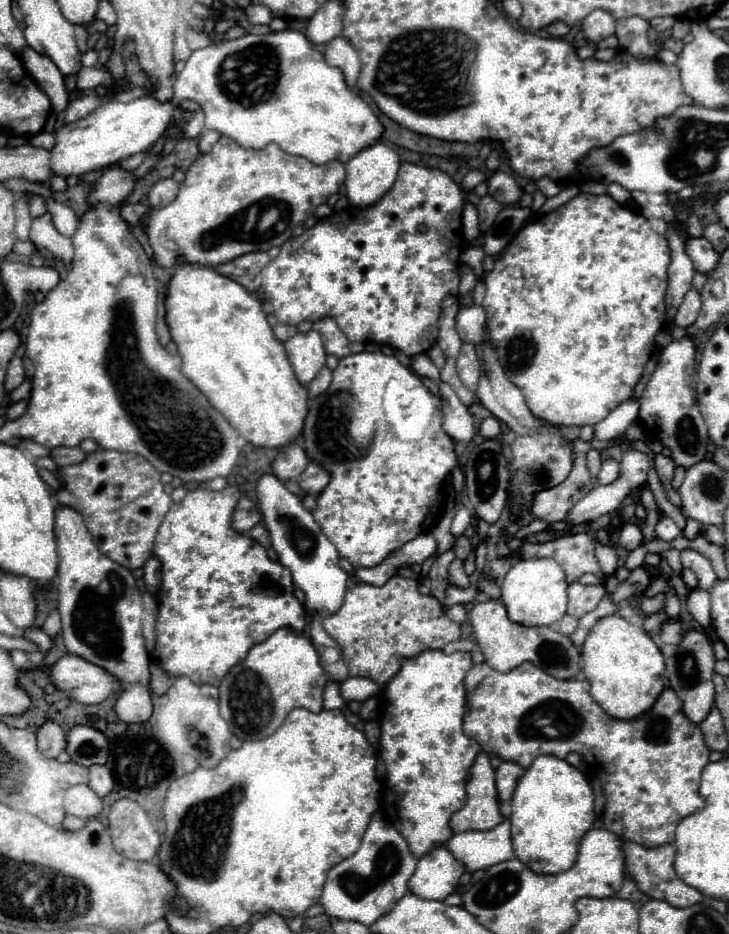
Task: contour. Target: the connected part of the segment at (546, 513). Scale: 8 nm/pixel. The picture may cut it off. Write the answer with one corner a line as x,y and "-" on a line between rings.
578,456
578,458
574,458
574,468
572,468
570,476
560,486
536,494
534,504
532,504
532,512
540,520
560,522
566,518
568,510
580,498
584,498
592,488
594,488
594,482
592,482
592,476
586,468
586,458

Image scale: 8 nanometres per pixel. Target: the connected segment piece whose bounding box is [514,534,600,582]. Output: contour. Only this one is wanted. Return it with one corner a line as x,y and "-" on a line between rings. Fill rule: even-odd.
572,534
572,536
564,536
546,544
528,544
524,542
524,546
520,550
514,552
516,558
554,558
564,574
568,582
574,582
578,576
586,574
586,572
600,572
598,560
594,556
594,538
590,534

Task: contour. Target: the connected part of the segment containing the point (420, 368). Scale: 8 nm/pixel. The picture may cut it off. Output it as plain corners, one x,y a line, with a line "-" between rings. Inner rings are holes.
418,354
412,358
412,370
418,376
426,376
430,380
438,380
440,378
440,370
434,366
434,362
428,358
428,354

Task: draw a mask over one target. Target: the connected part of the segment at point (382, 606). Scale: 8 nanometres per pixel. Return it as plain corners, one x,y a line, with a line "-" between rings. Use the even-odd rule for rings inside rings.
392,576
384,586
370,586
364,582
352,586
346,592
344,604
336,614
322,614
322,626
342,648
342,658
348,666
348,674
374,680
380,686
386,686
388,680
398,672
402,656
410,658
420,654
422,650
442,649
450,640
460,638
460,626
446,618
442,604
434,596
420,594
416,580
402,576

